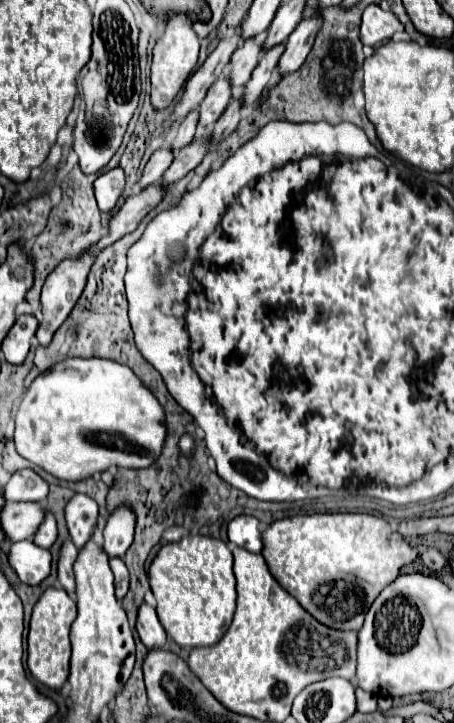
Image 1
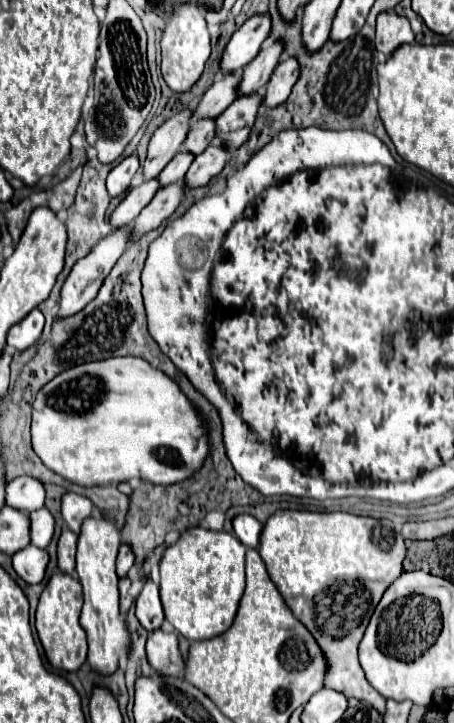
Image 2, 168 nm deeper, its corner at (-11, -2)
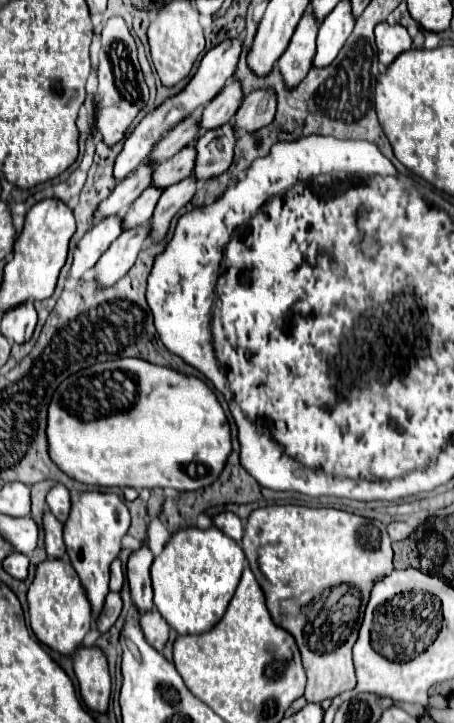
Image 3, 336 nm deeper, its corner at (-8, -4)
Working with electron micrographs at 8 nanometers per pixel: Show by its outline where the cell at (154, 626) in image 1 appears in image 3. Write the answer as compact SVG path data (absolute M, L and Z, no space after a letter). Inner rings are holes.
M142 546L140 550L132 552L128 560L128 584L132 594L132 604L140 614L152 610L152 582L150 582L150 566L152 566L152 552L148 546Z

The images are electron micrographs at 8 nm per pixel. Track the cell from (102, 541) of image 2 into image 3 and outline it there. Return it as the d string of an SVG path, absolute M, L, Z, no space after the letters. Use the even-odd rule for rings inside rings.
M102 492L80 494L80 500L72 502L70 516L64 524L66 552L74 570L80 576L82 588L92 606L94 622L96 622L96 616L100 616L100 608L104 608L104 600L110 592L108 588L110 564L120 552L120 540L128 532L128 526L130 526L130 514L124 502L116 494L102 494Z

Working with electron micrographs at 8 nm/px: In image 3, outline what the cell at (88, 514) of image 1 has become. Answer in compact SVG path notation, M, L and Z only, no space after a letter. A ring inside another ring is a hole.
M54 486L48 496L46 496L46 502L50 506L50 512L64 524L68 520L68 512L70 512L70 506L72 506L72 500L70 500L70 492L64 488L64 486Z

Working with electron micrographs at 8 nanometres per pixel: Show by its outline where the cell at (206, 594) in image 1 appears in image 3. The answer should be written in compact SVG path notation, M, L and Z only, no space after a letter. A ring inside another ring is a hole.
M184 528L170 536L162 554L154 558L152 564L152 588L154 588L154 606L162 614L162 618L178 632L178 634L202 634L212 630L224 616L234 590L240 582L240 574L246 566L246 556L242 548L230 538L224 536L218 528Z

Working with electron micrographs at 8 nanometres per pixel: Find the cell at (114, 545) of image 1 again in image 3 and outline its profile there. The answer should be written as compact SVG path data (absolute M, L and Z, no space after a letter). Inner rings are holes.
M116 558L116 560L112 562L112 566L110 566L110 590L112 590L112 592L120 592L122 584L124 584L124 572L122 572L120 560Z

